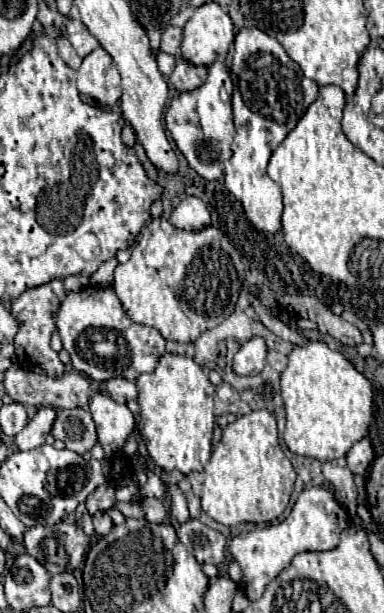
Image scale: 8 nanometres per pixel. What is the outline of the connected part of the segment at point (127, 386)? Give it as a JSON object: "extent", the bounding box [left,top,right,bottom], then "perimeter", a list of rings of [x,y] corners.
{"extent":[107,377,137,403],"perimeter":[[[123,377],[109,379],[107,391],[109,391],[109,397],[117,403],[127,403],[131,399],[137,399],[137,385],[129,379],[123,379]]]}

